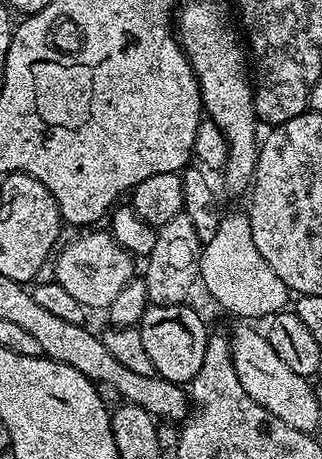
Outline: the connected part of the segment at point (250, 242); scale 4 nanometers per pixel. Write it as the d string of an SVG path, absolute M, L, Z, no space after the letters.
M243 211L232 212L227 216L227 214L221 215L220 225L217 228L217 234L214 235L214 238L211 239L210 243L203 245L201 254L200 254L200 274L198 277L199 283L204 284L204 288L225 308L228 312L233 312L234 315L240 316L236 318L243 318L248 322L257 322L265 316L265 318L271 318L276 315L278 312L285 311L286 305L284 304L287 300L290 300L290 293L287 286L282 282L282 278L278 278L278 274L274 274L274 270L270 270L270 262L266 262L266 258L262 258L262 254L258 254L258 246L254 246L254 234L250 230L250 222L248 221L247 215Z

